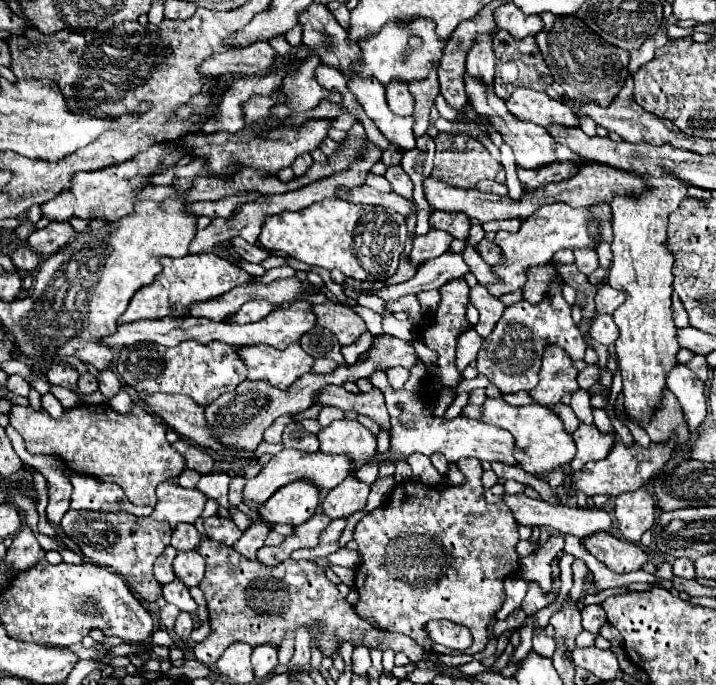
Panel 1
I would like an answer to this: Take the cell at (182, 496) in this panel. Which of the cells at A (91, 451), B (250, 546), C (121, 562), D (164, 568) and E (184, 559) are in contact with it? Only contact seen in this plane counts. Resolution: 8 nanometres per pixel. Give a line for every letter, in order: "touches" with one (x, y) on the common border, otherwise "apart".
A: touches (155, 490)
B: apart
C: touches (162, 520)
D: apart
E: apart

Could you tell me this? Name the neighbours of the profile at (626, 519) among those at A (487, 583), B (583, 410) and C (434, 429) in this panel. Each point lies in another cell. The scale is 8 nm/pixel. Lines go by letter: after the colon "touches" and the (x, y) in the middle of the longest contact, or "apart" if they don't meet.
A: apart
B: apart
C: apart

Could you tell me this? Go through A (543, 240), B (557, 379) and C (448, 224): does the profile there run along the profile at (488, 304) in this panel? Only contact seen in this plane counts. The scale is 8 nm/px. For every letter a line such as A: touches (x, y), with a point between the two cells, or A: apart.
A: touches (491, 293)
B: apart
C: apart

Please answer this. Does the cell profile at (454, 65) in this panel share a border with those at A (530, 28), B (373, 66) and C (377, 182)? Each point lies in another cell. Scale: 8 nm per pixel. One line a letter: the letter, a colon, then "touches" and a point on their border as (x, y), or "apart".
A: touches (493, 16)
B: touches (442, 53)
C: apart

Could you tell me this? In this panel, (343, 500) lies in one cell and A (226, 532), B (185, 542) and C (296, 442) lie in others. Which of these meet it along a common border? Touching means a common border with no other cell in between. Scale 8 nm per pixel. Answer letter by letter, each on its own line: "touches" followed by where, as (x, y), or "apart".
A: apart
B: apart
C: apart

